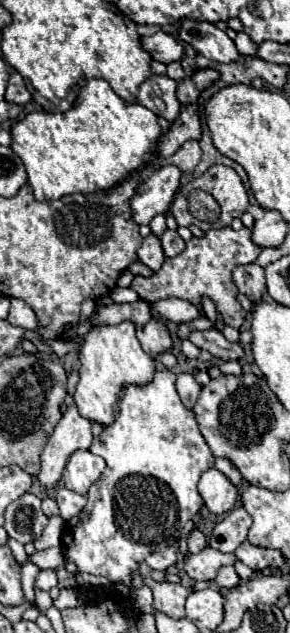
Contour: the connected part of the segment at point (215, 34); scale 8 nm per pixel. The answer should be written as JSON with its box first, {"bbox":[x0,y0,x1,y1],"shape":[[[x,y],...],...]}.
{"bbox":[175,19,239,63],"shape":[[[179,19],[175,25],[177,25],[177,37],[183,43],[189,43],[199,55],[215,63],[231,63],[239,59],[235,43],[227,37],[225,31],[217,29],[213,23]]]}

